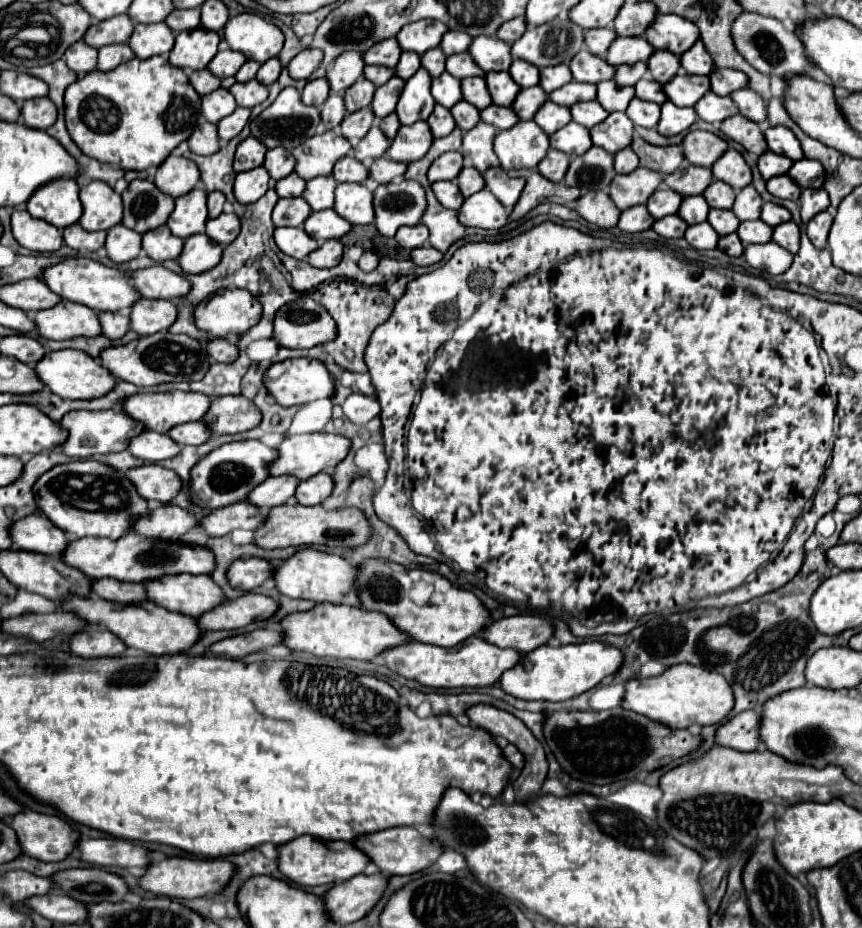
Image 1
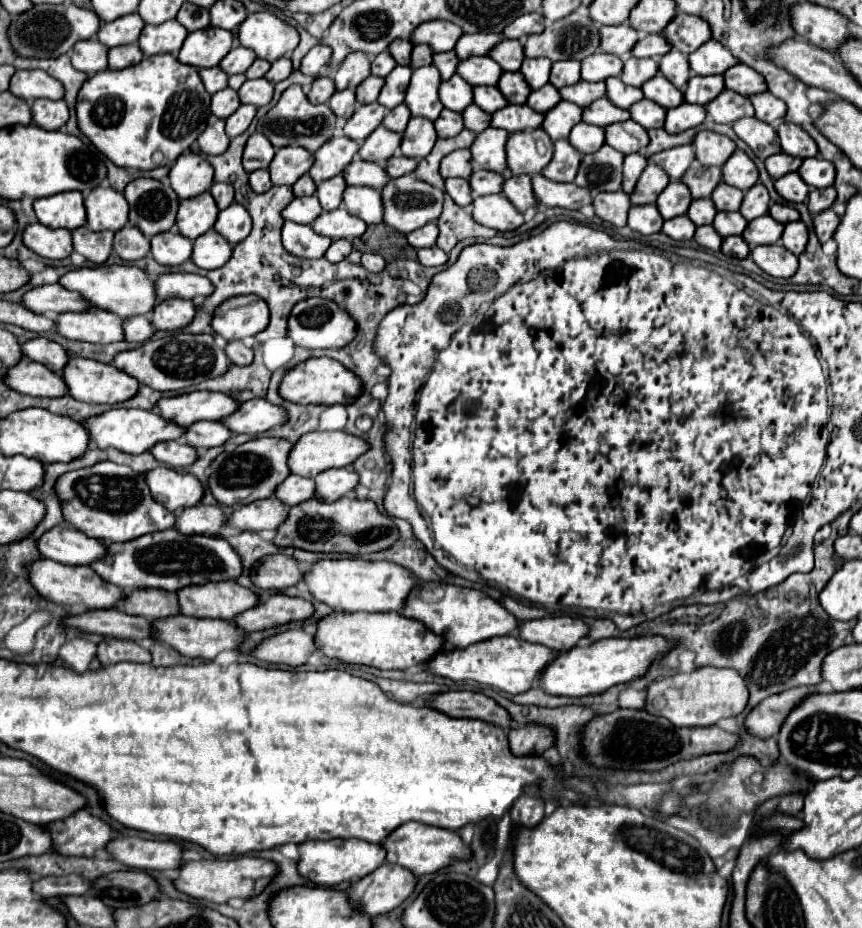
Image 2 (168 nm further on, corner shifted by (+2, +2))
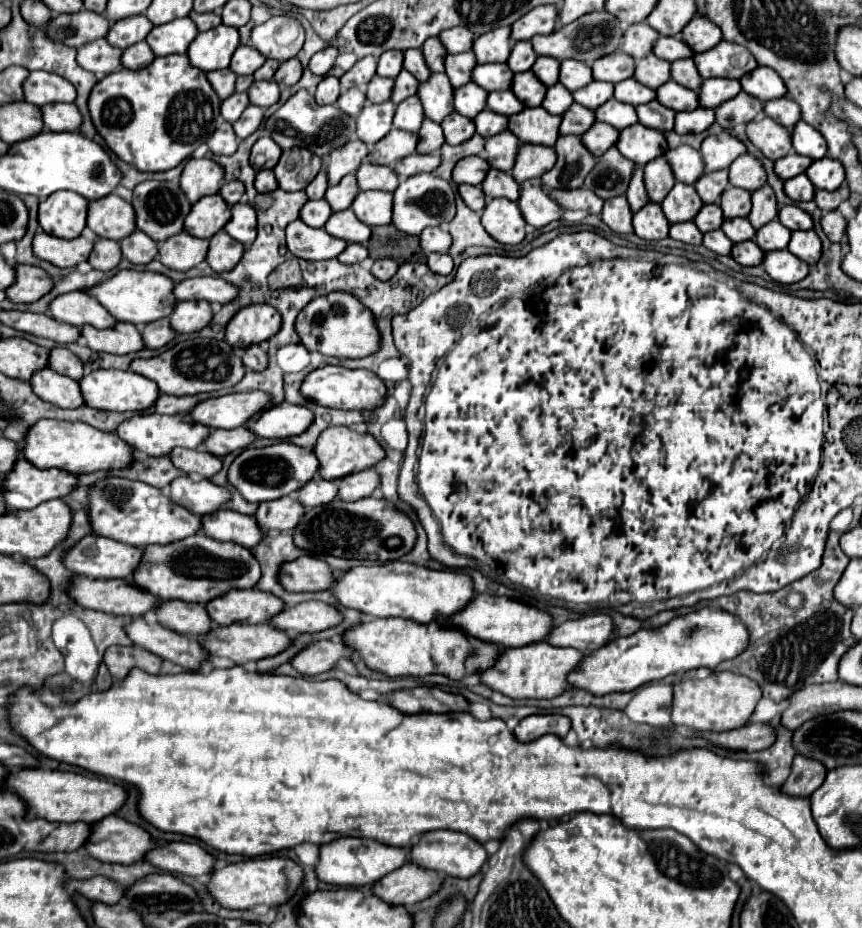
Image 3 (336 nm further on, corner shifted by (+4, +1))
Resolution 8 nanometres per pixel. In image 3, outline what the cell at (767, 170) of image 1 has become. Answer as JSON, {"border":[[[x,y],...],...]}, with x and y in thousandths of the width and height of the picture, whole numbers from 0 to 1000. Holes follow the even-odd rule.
{"border":[[[915,165],[913,169],[906,169],[904,173],[899,173],[899,182],[901,182],[901,189],[908,195],[913,195],[918,191],[925,191],[925,189],[934,186],[941,176],[943,176],[941,169],[932,169],[932,167],[925,167],[925,165]]]}

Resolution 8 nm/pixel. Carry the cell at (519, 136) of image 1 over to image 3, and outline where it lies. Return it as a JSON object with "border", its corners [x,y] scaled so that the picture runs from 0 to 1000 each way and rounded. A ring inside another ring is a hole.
{"border":[[[604,156],[604,165],[600,167],[595,191],[600,197],[607,197],[611,193],[628,191],[632,184],[637,184],[646,173],[642,158],[630,156]]]}

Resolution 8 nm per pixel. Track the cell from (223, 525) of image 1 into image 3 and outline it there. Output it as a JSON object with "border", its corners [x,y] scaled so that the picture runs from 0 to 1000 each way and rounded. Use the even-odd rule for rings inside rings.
{"border":[[[342,533],[307,540],[300,544],[296,559],[307,572],[335,572],[342,570],[354,555],[354,546]]]}

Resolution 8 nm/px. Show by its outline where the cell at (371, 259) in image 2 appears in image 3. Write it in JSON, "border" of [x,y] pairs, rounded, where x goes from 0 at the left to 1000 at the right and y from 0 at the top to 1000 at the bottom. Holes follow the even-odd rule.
{"border":[[[437,279],[437,281],[433,283],[430,294],[433,294],[437,301],[442,301],[442,303],[451,303],[451,301],[461,294],[461,290],[463,290],[463,283],[461,283],[461,281],[456,281],[456,279]]]}

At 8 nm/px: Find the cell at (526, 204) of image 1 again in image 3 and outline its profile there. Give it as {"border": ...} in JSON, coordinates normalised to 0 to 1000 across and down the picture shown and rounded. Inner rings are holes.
{"border":[[[665,204],[665,206],[639,206],[642,214],[646,214],[648,221],[655,225],[676,225],[681,230],[695,232],[700,225],[700,217],[683,204]]]}

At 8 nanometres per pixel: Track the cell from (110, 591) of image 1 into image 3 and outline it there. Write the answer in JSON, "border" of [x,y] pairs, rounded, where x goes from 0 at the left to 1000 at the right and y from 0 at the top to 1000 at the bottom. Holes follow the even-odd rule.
{"border":[[[187,648],[184,654],[180,656],[180,661],[182,661],[182,667],[189,676],[196,676],[205,682],[238,686],[247,678],[247,669],[245,669],[235,650]]]}

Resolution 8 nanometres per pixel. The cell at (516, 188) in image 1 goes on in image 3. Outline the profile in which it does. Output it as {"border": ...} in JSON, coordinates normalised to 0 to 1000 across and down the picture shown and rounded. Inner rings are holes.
{"border":[[[628,193],[609,195],[609,199],[604,199],[604,212],[600,219],[609,238],[621,247],[653,236],[653,223],[630,204]]]}

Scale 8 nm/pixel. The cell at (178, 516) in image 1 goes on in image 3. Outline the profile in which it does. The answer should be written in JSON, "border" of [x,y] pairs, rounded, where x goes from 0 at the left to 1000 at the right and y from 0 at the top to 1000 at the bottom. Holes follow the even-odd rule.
{"border":[[[259,548],[247,555],[238,555],[238,577],[254,583],[270,583],[284,589],[298,589],[307,579],[307,572],[300,568],[298,559],[280,555],[268,548]]]}

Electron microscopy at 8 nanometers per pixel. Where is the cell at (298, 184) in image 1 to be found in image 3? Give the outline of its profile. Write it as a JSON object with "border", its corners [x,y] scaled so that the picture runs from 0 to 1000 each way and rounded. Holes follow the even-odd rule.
{"border":[[[370,184],[370,186],[368,186],[368,191],[361,195],[361,199],[356,199],[354,208],[356,208],[356,212],[358,212],[358,214],[372,214],[372,212],[377,210],[379,202],[382,202],[379,186],[377,186],[377,184]]]}

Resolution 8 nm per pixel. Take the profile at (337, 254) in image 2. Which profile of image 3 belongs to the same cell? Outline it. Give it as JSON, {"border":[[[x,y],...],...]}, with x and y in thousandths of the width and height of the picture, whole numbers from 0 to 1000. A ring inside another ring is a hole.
{"border":[[[407,262],[403,264],[400,273],[396,273],[396,277],[391,277],[396,283],[419,283],[421,279],[428,277],[428,270],[423,264],[416,264],[416,262]]]}

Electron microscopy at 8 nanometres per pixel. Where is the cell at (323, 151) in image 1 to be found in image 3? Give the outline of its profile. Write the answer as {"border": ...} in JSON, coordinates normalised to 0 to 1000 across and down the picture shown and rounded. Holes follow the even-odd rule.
{"border":[[[416,150],[405,152],[405,156],[396,161],[389,161],[384,165],[384,176],[379,180],[382,199],[391,199],[400,189],[412,186],[421,176],[421,171],[426,169],[426,165],[428,165],[428,158]]]}

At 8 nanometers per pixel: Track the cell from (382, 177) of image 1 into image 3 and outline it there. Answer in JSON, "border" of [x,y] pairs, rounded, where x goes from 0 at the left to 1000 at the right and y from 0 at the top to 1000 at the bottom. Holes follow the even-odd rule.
{"border":[[[479,165],[474,169],[468,169],[465,173],[458,176],[458,184],[465,193],[472,193],[484,186],[502,186],[512,178],[512,167],[509,165],[498,165],[498,167],[486,167]]]}

